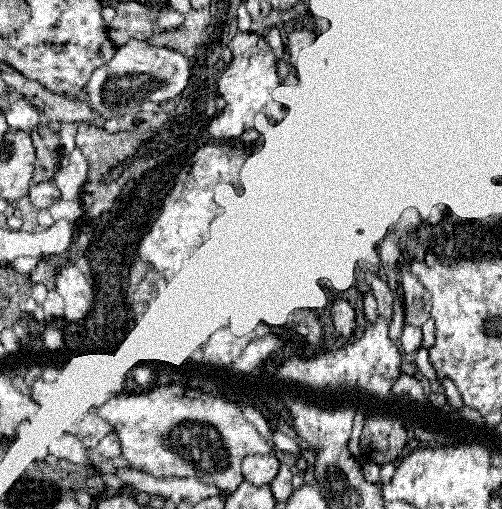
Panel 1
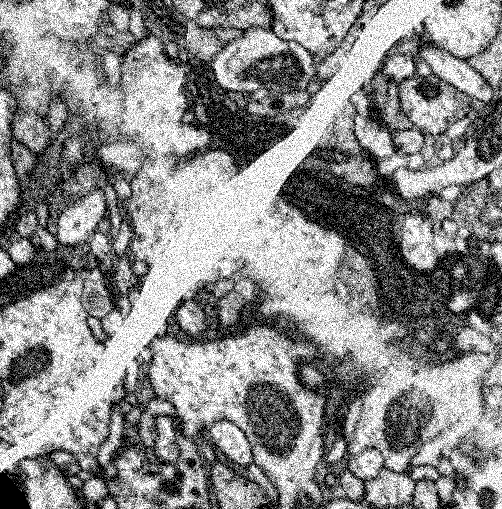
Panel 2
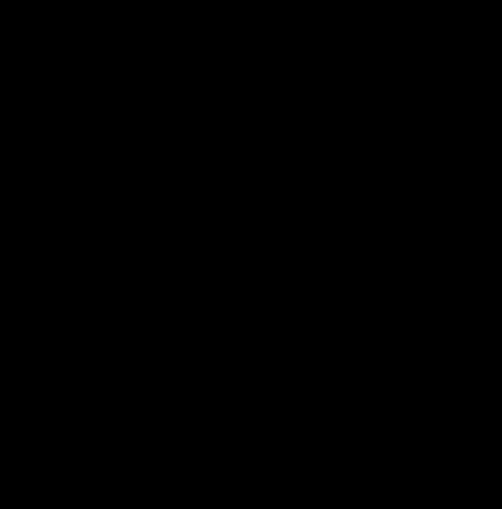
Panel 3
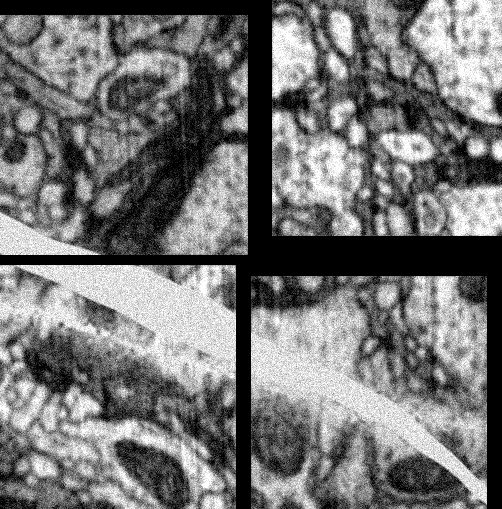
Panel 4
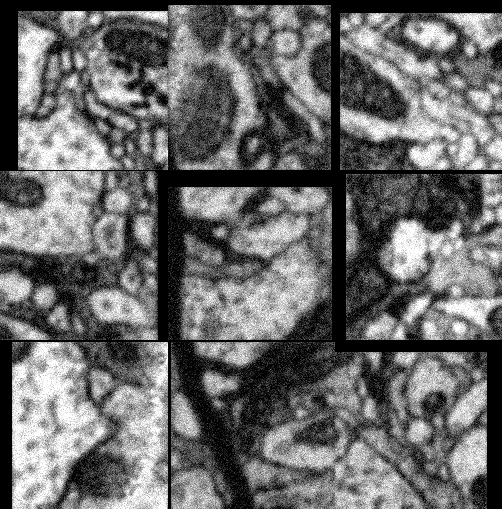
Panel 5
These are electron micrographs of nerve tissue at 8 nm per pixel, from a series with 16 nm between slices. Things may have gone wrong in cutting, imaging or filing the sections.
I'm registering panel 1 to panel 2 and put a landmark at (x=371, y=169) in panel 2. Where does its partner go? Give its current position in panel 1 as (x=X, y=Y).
(x=85, y=205)

